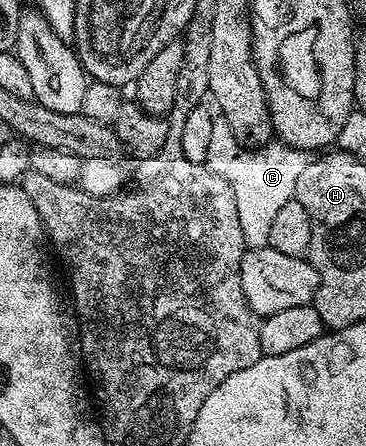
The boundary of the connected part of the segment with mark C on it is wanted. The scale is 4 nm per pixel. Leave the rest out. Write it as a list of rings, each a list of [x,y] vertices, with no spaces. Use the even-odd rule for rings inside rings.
[[[221,115],[216,116],[206,165],[215,174],[227,178],[227,182],[233,187],[242,235],[248,248],[268,246],[273,220],[281,211],[281,207],[295,197],[297,180],[301,177],[308,160],[308,154],[304,150],[295,149],[280,141],[268,142],[258,149],[246,147],[240,144],[232,133],[228,120]]]

